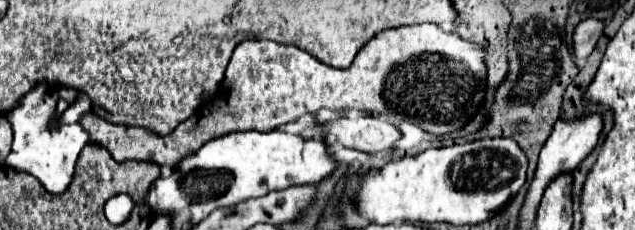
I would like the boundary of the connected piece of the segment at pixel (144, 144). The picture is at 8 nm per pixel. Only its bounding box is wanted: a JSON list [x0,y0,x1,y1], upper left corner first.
[78,24,486,166]

